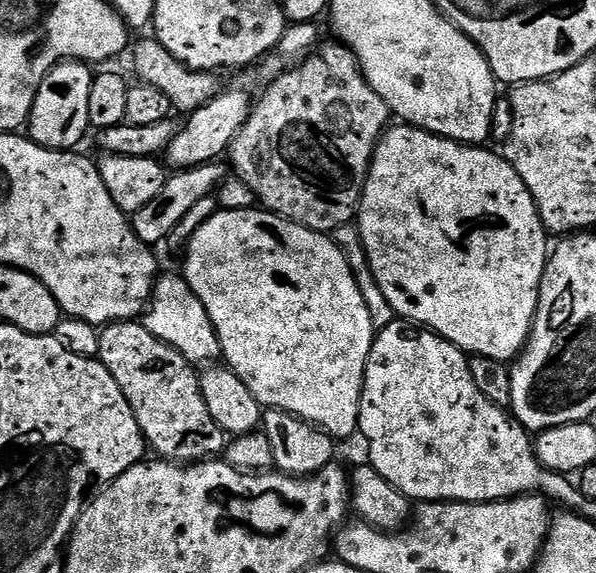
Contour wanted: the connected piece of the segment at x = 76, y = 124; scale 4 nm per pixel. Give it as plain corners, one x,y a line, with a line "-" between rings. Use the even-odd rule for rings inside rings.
63,61
47,73
46,79
39,85
34,107
28,117
26,131
29,140
47,149
70,151
89,132
90,87
94,76
91,66
81,61

